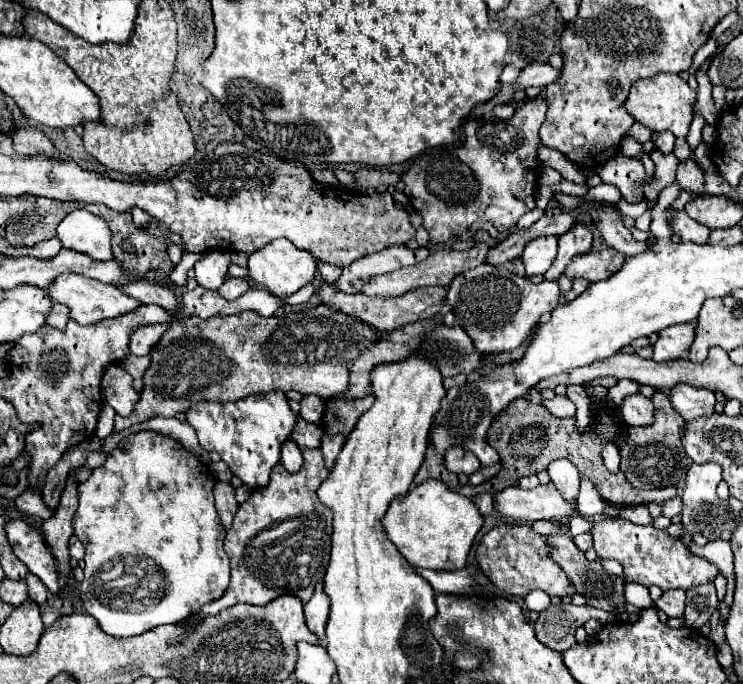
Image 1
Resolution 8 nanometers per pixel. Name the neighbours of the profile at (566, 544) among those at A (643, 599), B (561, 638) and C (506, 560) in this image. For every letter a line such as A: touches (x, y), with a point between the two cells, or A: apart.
A: touches (623, 592)
B: touches (600, 609)
C: touches (558, 565)

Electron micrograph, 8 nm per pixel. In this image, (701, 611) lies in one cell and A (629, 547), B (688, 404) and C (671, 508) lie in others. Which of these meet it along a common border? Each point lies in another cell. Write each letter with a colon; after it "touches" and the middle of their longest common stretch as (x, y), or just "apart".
A: touches (698, 585)
B: apart
C: apart

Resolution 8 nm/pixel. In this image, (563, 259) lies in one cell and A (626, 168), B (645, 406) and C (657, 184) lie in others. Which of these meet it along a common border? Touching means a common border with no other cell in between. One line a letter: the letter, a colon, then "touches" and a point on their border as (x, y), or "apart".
A: apart
B: apart
C: apart

